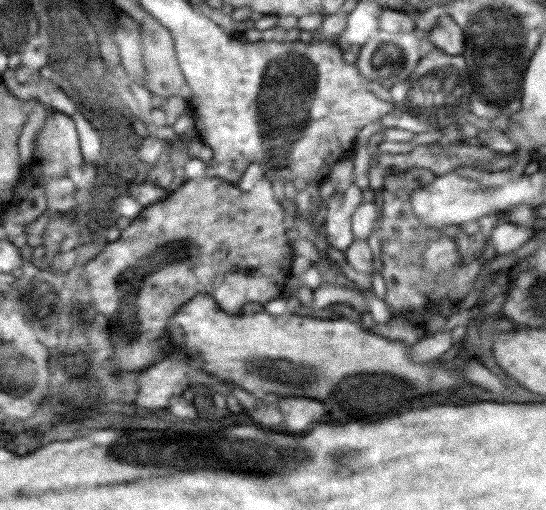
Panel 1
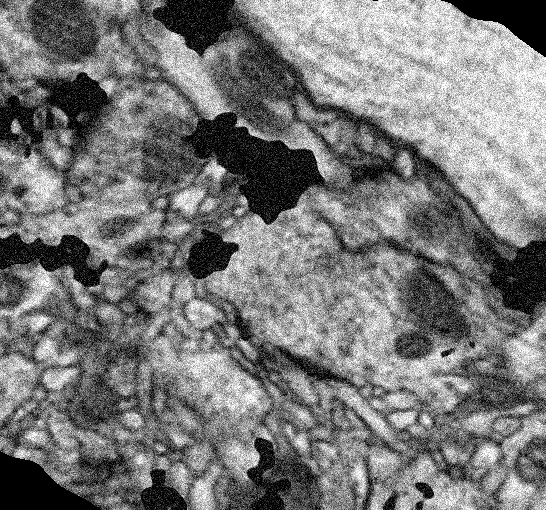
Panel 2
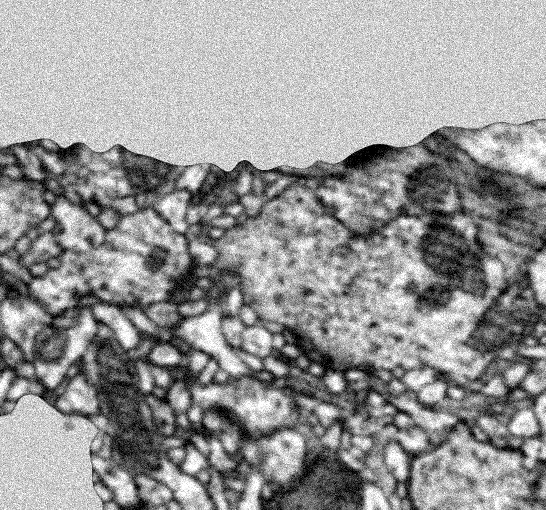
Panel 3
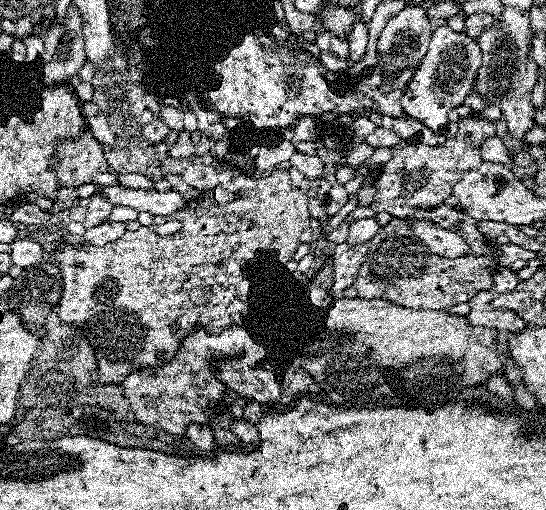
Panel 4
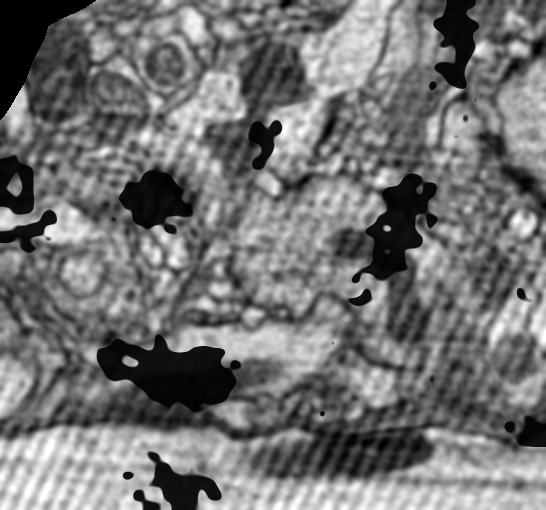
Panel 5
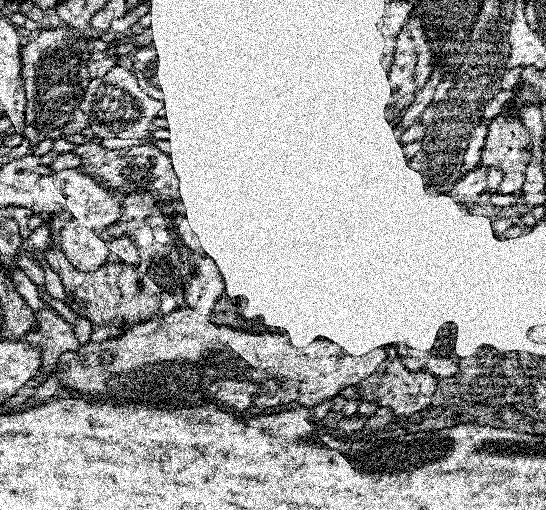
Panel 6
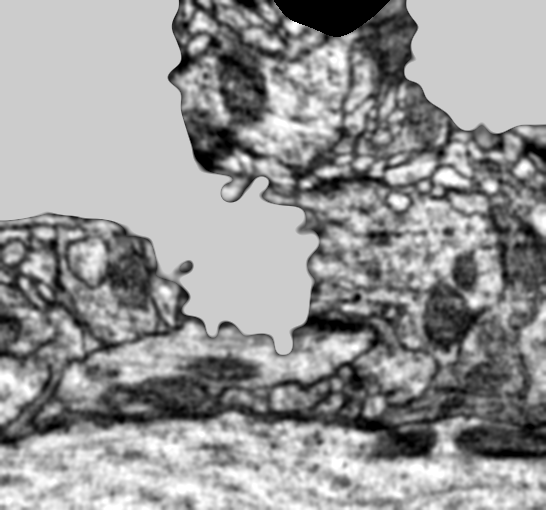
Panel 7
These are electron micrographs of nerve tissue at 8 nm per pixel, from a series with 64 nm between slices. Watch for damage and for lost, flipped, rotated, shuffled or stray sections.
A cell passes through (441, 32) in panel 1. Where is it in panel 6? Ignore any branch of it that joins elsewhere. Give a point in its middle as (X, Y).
(98, 65)

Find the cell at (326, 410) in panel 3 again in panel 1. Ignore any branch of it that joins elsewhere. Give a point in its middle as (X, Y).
(152, 150)

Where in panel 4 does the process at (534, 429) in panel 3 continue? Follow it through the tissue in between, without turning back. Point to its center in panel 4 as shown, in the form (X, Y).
(3, 231)

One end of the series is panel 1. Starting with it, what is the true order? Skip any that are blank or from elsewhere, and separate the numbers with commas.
1, 5, 6, 7, 4, 2, 3

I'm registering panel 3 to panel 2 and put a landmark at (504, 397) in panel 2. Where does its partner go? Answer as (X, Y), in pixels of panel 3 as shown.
(499, 336)

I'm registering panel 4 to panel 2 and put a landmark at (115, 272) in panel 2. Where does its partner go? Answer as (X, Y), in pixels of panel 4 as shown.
(376, 145)

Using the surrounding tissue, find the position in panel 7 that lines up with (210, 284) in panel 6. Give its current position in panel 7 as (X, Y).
(171, 288)

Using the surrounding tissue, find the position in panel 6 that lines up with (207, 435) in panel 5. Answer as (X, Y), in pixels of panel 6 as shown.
(204, 416)

